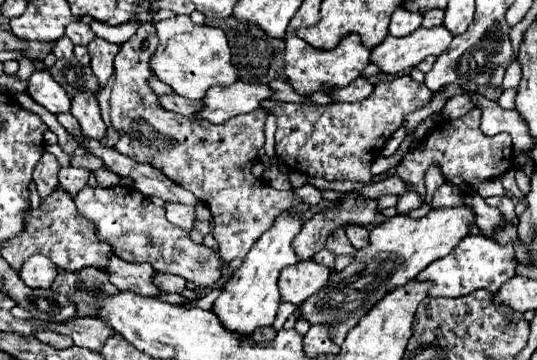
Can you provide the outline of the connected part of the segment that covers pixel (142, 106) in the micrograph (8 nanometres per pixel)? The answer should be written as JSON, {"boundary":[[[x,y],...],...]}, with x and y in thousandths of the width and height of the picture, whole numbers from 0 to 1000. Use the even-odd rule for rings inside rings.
{"boundary":[[[274,58],[225,125],[214,158],[214,231],[207,253],[207,347],[222,369],[214,414],[304,475],[318,503],[371,547],[397,592],[397,658],[408,675],[412,719],[419,731],[453,719],[471,675],[505,636],[512,603],[564,564],[564,553],[549,531],[516,531],[493,497],[471,492],[467,481],[482,414],[493,403],[493,303],[475,303],[460,319],[441,319],[419,342],[397,347],[378,331],[348,331],[300,297],[296,264],[274,231],[285,208],[277,169],[292,125],[289,64]]]}

